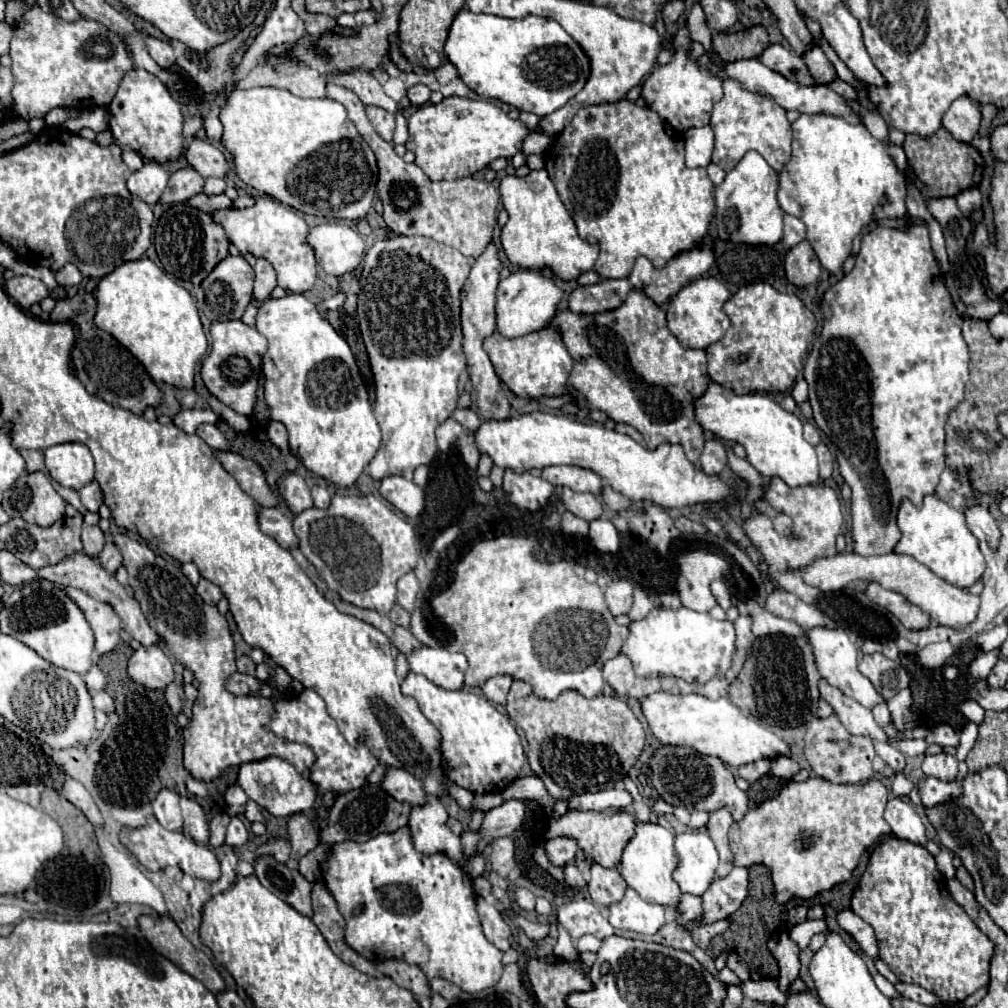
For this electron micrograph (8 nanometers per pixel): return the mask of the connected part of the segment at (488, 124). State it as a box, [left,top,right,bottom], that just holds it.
[406,97,532,181]

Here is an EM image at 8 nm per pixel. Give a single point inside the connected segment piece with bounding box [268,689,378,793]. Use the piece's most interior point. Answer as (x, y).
(339, 766)

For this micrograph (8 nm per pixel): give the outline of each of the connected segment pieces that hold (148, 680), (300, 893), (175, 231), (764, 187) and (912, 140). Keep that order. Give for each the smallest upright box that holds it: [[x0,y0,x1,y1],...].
[[128,645,174,689],[254,855,312,917],[154,203,228,285],[716,151,782,245],[904,127,984,201]]

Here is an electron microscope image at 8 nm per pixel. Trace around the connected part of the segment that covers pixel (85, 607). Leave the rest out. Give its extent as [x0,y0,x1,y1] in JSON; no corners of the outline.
[64,587,122,655]

